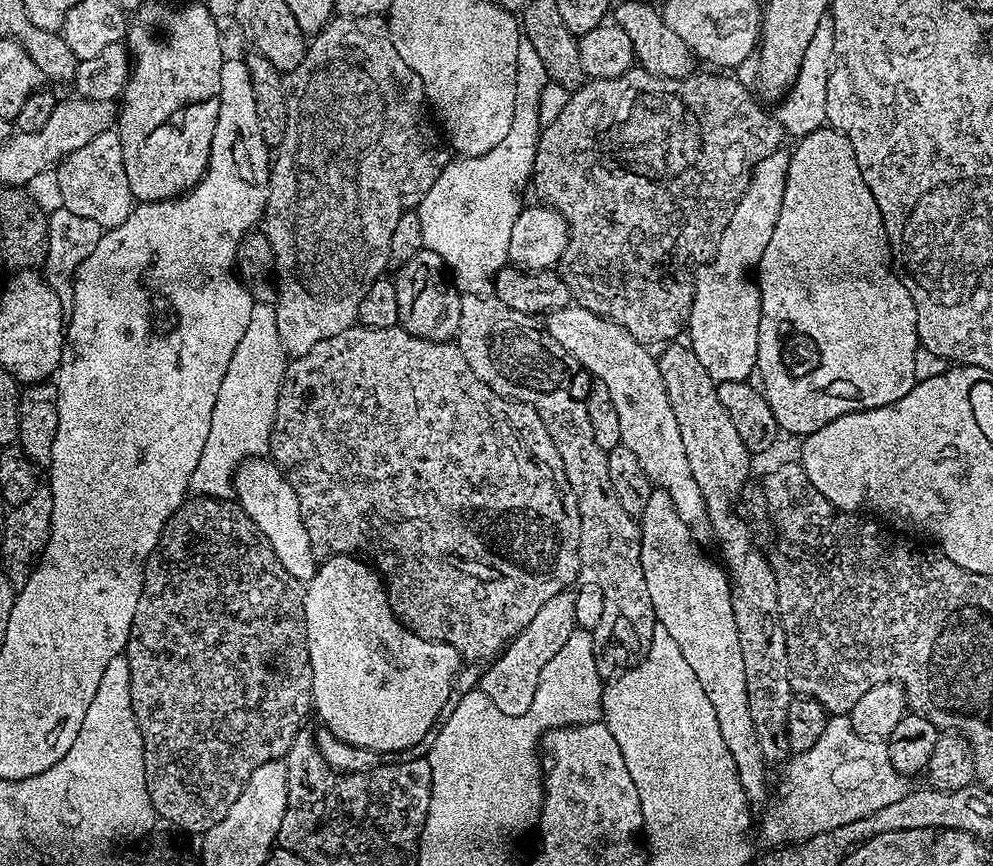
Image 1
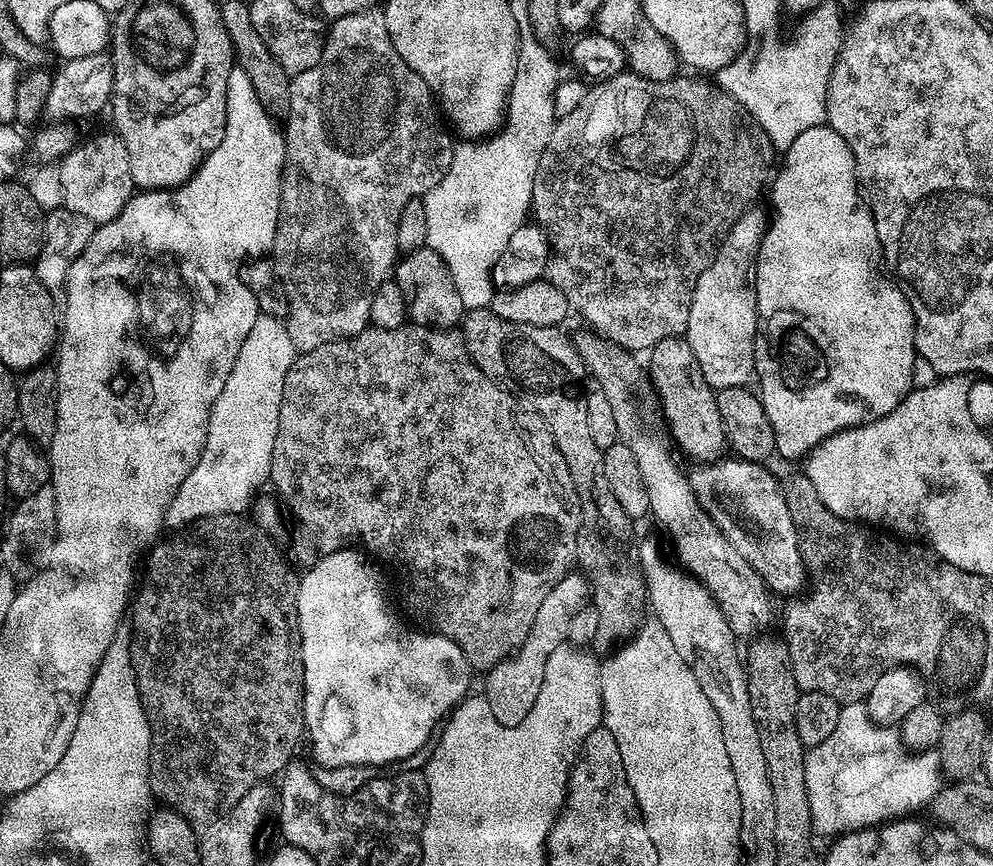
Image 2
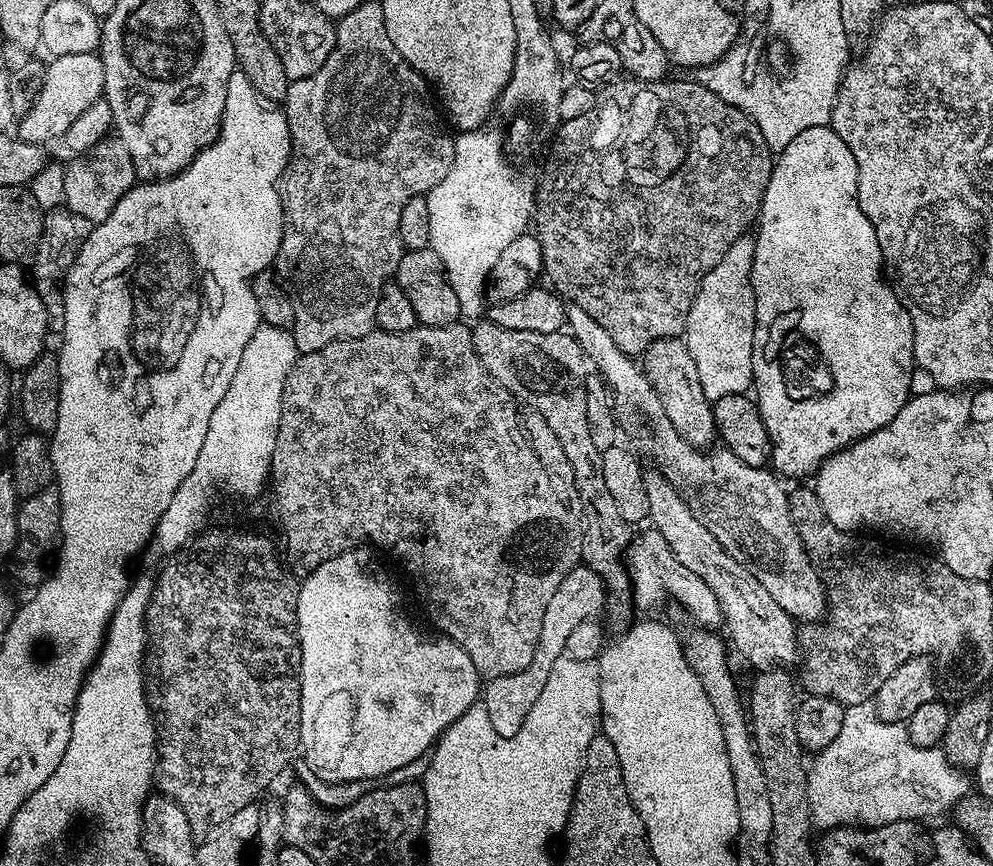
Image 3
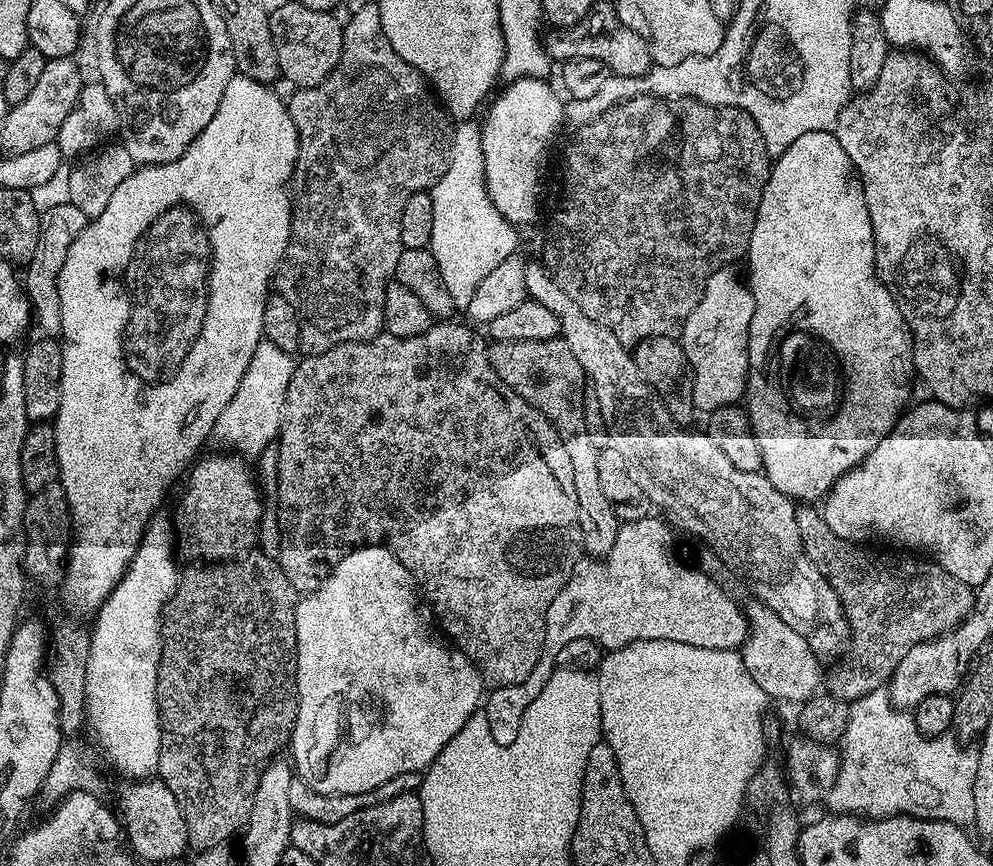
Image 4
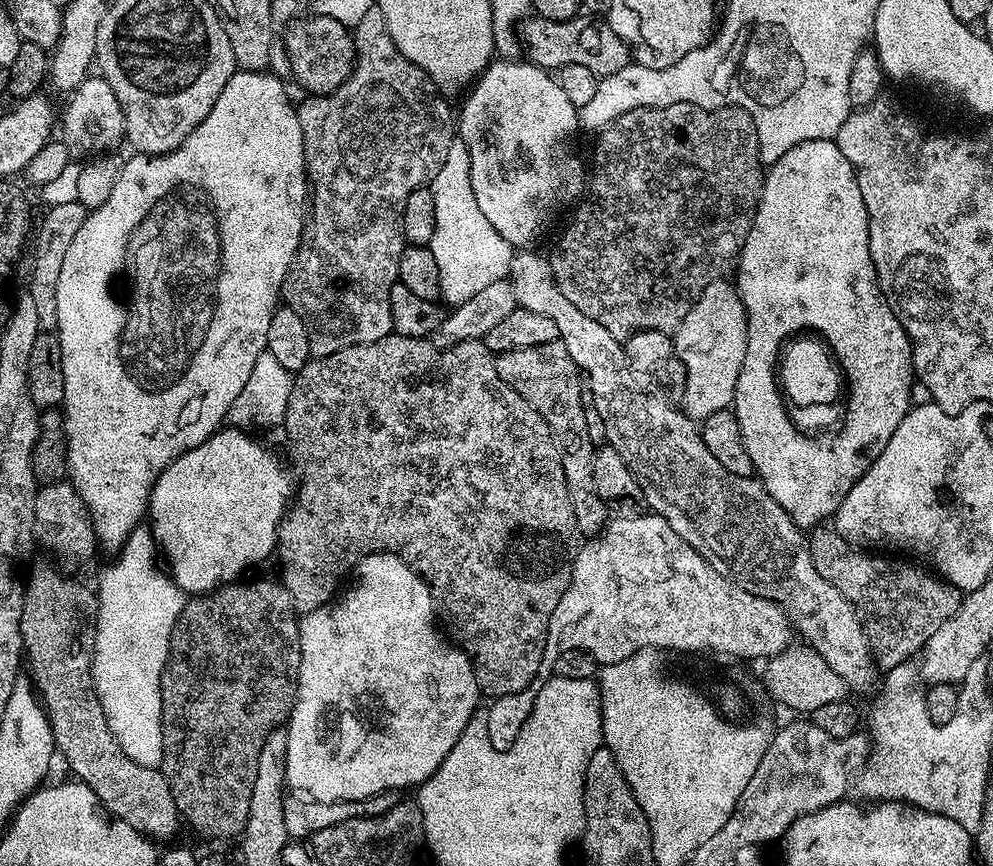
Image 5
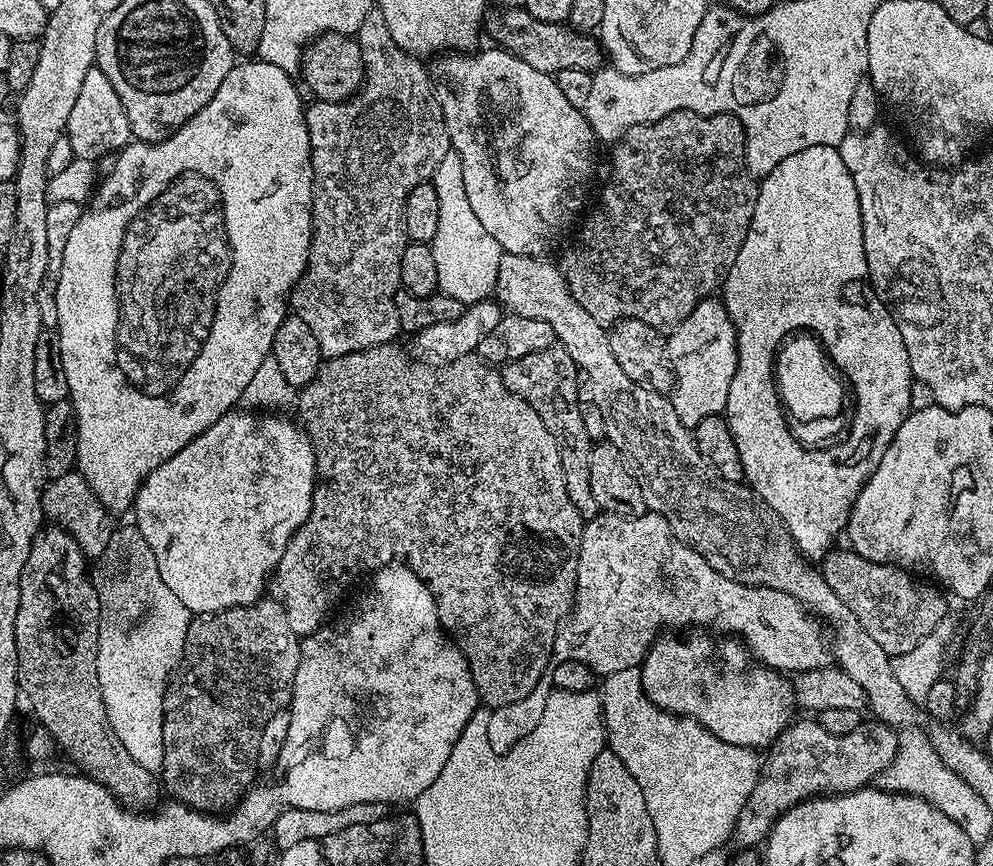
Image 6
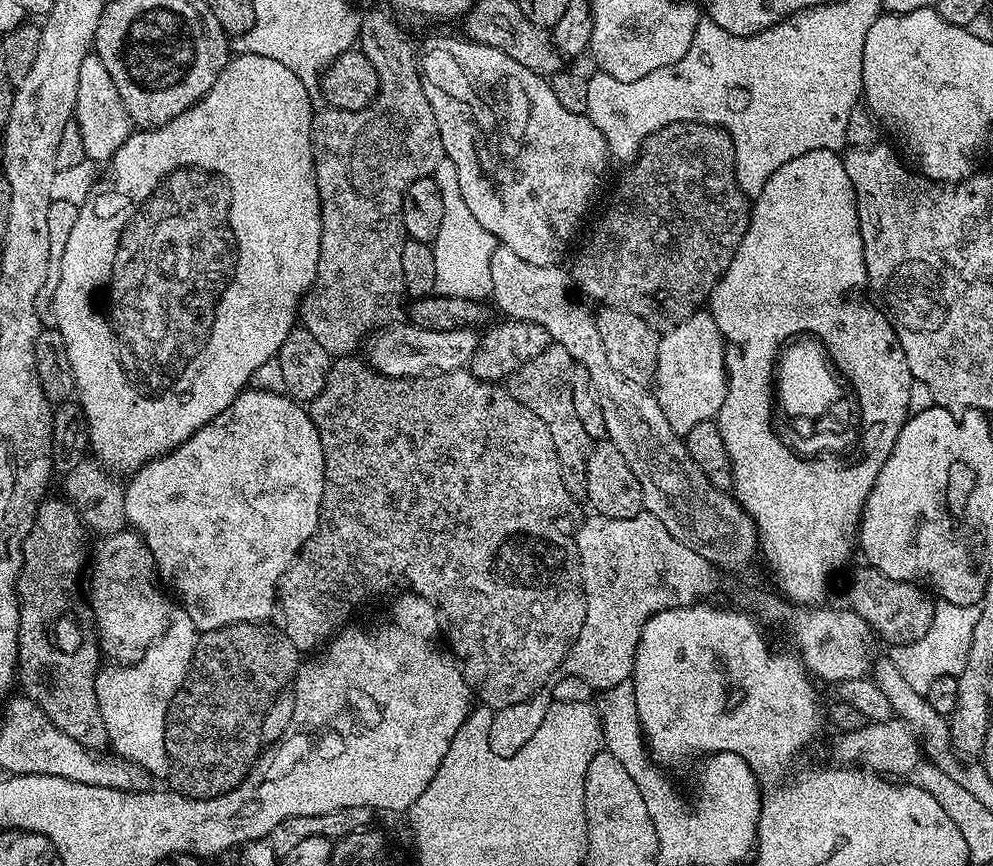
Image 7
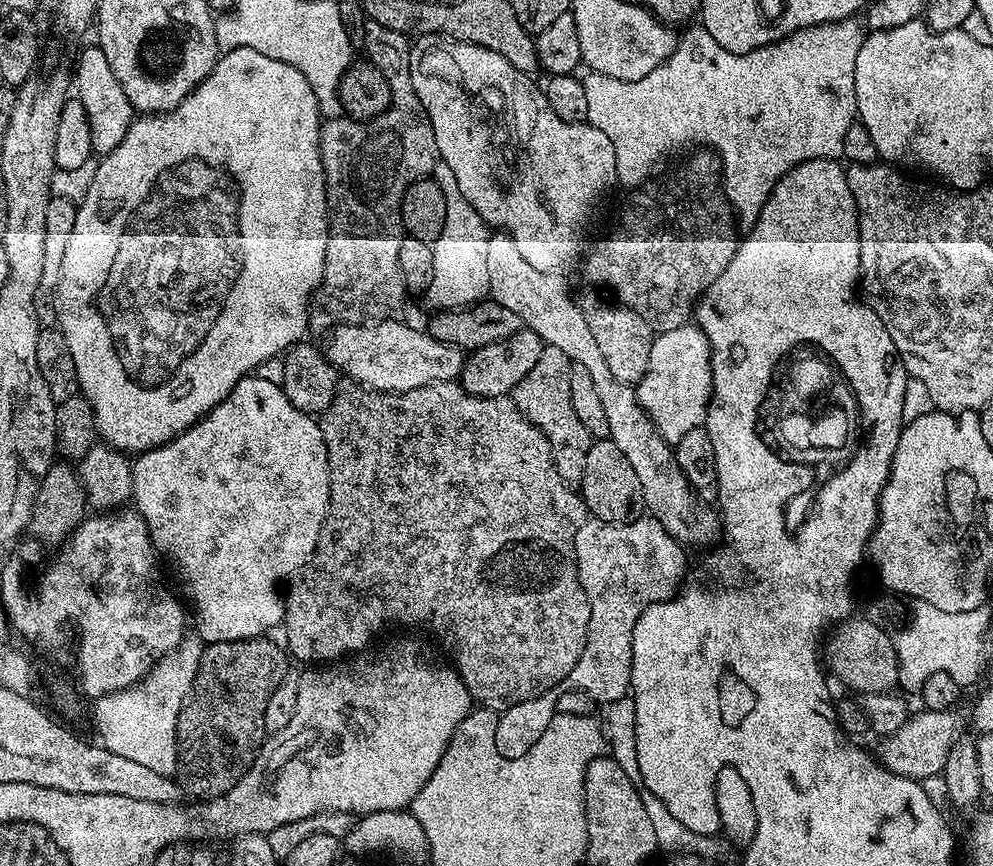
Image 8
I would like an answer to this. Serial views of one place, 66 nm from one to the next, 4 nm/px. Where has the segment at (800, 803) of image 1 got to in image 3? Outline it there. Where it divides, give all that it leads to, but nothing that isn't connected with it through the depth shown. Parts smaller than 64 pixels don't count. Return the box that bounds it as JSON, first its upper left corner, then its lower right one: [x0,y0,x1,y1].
[808,703,970,830]

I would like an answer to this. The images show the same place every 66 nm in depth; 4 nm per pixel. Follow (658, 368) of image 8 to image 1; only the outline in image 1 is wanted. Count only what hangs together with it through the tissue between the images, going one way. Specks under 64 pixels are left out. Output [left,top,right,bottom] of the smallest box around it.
[686,150,789,382]

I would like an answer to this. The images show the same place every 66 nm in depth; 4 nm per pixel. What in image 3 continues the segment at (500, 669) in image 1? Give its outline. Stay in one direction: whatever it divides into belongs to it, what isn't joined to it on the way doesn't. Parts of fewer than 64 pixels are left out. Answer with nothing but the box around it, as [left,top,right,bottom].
[482,566,606,735]

